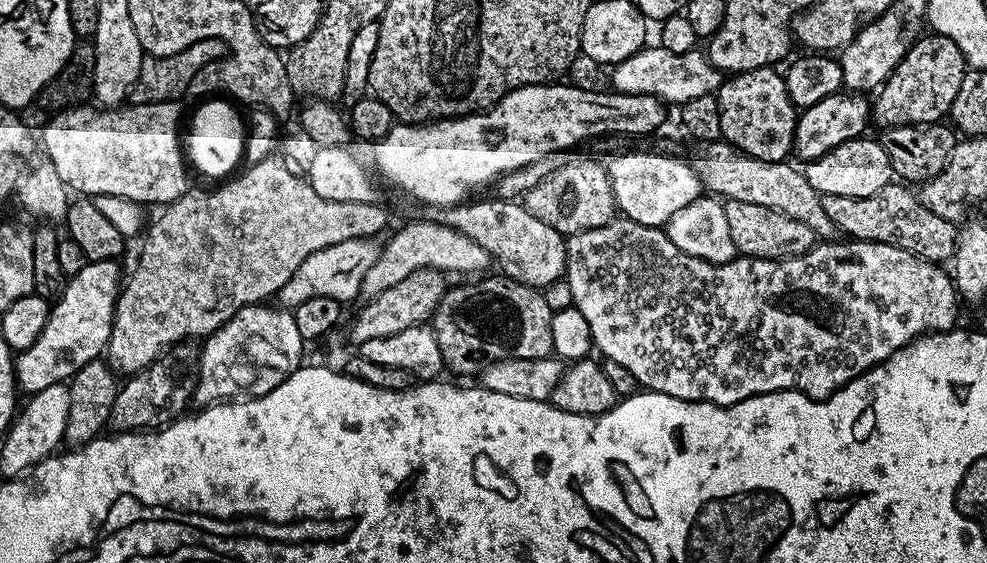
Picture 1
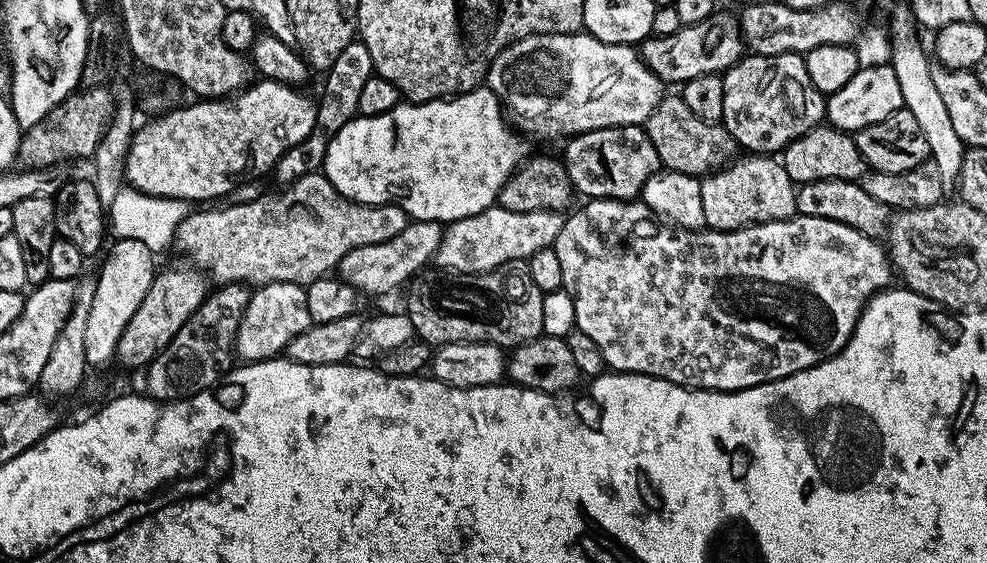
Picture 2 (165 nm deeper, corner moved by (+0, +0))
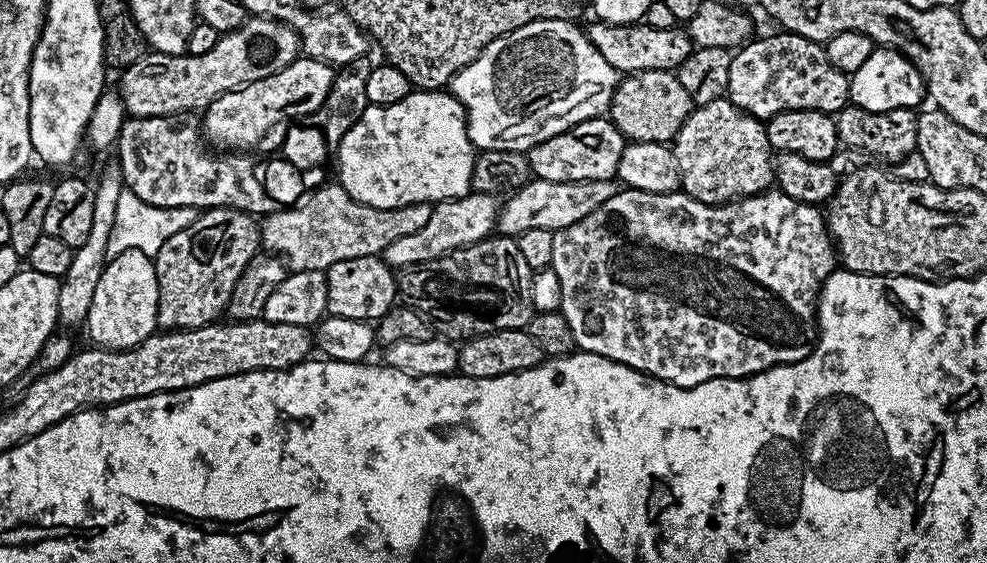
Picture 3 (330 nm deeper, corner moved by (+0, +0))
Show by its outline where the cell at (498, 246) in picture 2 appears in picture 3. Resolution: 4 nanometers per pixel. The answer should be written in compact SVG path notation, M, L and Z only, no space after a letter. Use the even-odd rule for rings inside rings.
M529 179L523 188L515 189L507 203L504 202L498 217L498 232L502 236L517 237L526 230L550 230L558 232L561 228L582 222L586 214L594 214L602 202L610 202L618 190L615 179L591 180L590 182L546 182Z

